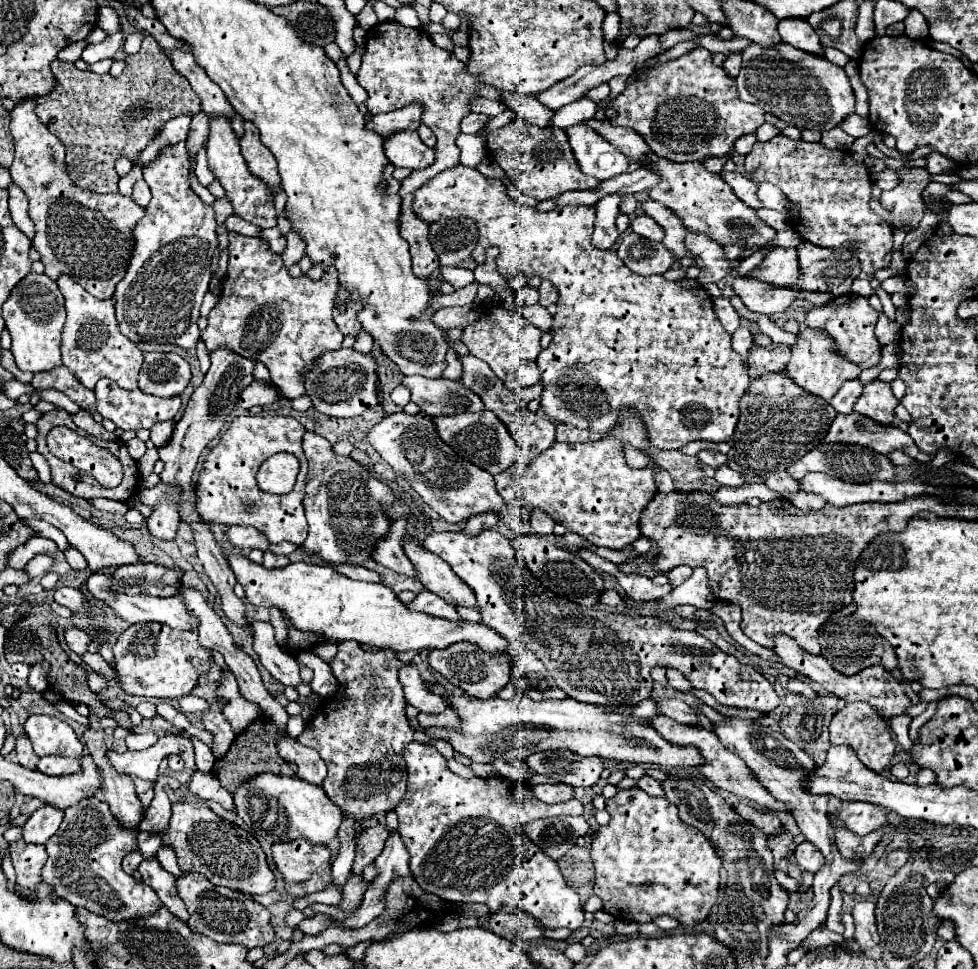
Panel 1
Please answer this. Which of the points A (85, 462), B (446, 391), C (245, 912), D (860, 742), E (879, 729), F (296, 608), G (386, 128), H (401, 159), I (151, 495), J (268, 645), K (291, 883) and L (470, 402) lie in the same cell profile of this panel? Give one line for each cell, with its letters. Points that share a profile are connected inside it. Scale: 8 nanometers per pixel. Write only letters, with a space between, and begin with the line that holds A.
A
B L
C
D E
F
G
H
I
J
K

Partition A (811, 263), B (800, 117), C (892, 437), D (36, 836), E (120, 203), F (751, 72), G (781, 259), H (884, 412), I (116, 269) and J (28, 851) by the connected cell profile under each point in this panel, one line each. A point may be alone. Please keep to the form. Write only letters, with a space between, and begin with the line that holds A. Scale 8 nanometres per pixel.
A
B F
C
D
E I
G
H
J

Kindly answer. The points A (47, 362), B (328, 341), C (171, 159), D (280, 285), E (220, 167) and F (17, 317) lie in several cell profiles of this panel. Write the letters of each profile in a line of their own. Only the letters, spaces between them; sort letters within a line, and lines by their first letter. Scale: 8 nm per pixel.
A F
B D
C
E

